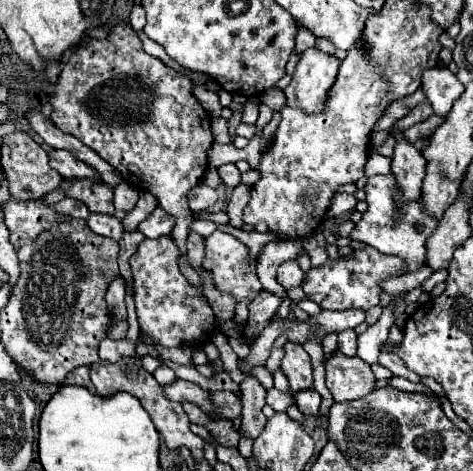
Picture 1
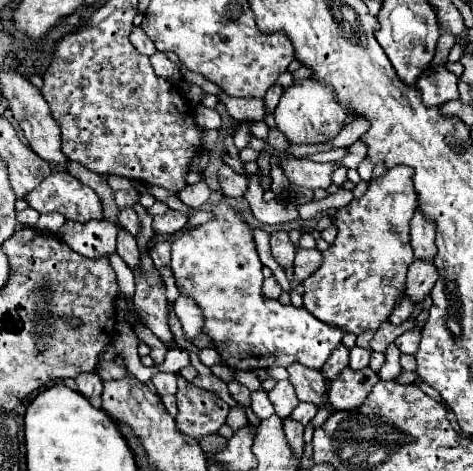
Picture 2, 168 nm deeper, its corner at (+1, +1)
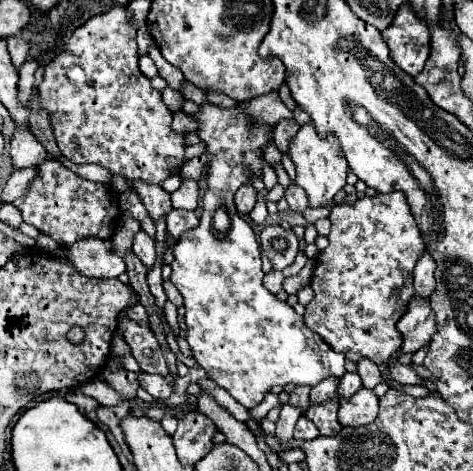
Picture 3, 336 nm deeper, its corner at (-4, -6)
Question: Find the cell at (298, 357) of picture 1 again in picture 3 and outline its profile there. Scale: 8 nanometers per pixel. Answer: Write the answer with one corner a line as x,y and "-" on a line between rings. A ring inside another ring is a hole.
328,400
324,404
312,406
304,412
304,416
314,422
314,426
320,430
320,436
334,436
342,430
338,422
338,400

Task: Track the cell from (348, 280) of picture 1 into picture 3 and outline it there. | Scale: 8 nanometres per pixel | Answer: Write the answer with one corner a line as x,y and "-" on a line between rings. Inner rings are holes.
402,192
376,194
374,198
364,196
354,204
334,204
330,210
330,220
330,244
316,256
316,266
310,282
314,300
306,306
304,322
312,332
322,336
322,340
334,352
342,352
354,364
358,364
362,358
368,358
374,364
388,362
388,358
402,344
396,322
402,318
410,298
414,296
412,270
424,252
424,238
416,226
414,216
410,214
410,206

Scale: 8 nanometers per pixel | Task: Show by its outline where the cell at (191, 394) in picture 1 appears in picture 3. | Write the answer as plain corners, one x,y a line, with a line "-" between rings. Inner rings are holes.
140,374
138,382
140,382
140,388
144,388
155,399
168,399
174,391
173,386
168,386
166,380
158,374
-
160,388
166,388
166,390
160,390

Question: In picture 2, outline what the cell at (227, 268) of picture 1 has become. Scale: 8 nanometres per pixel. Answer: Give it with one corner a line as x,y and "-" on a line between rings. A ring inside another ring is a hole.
219,203
213,211
217,215
215,221
199,225
195,231
189,231
187,235
173,241
171,267
179,289
189,293
203,309
203,331
213,339
221,361
233,369
267,369
271,365
287,367
293,361
299,361
311,369
321,369
331,351
341,343
345,331
337,329
337,325
325,325
323,321
317,321
317,317
313,317
303,307
297,309
293,305
281,305
279,301
265,299
261,293
263,263
259,261
249,225
241,221
241,217
227,203

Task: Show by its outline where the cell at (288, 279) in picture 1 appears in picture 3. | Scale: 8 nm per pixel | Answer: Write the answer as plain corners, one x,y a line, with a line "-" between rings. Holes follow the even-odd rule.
266,226
260,234
260,248
270,258
276,270
290,266
298,254
298,238
292,230
282,226

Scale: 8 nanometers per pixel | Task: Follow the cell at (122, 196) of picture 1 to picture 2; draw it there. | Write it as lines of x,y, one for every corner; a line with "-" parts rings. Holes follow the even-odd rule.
119,209
119,217
117,219
119,219
121,227
125,227
125,229
129,229
129,233
137,235
137,231
139,231
139,217
137,217
135,209

